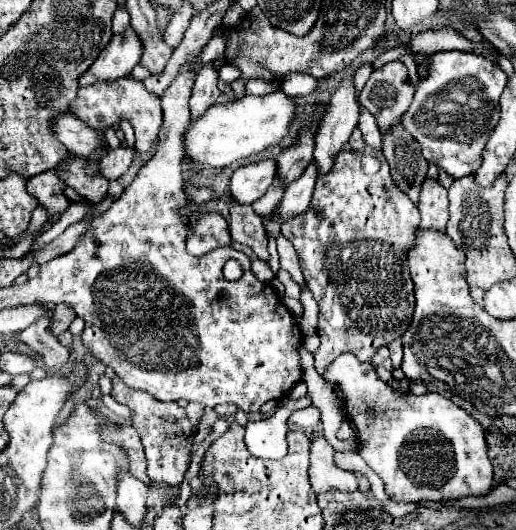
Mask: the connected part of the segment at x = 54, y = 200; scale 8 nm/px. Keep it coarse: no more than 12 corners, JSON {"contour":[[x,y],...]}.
{"contour":[[64,165],[34,175],[26,183],[28,193],[50,211],[64,213],[70,205],[66,183],[58,177]]}

